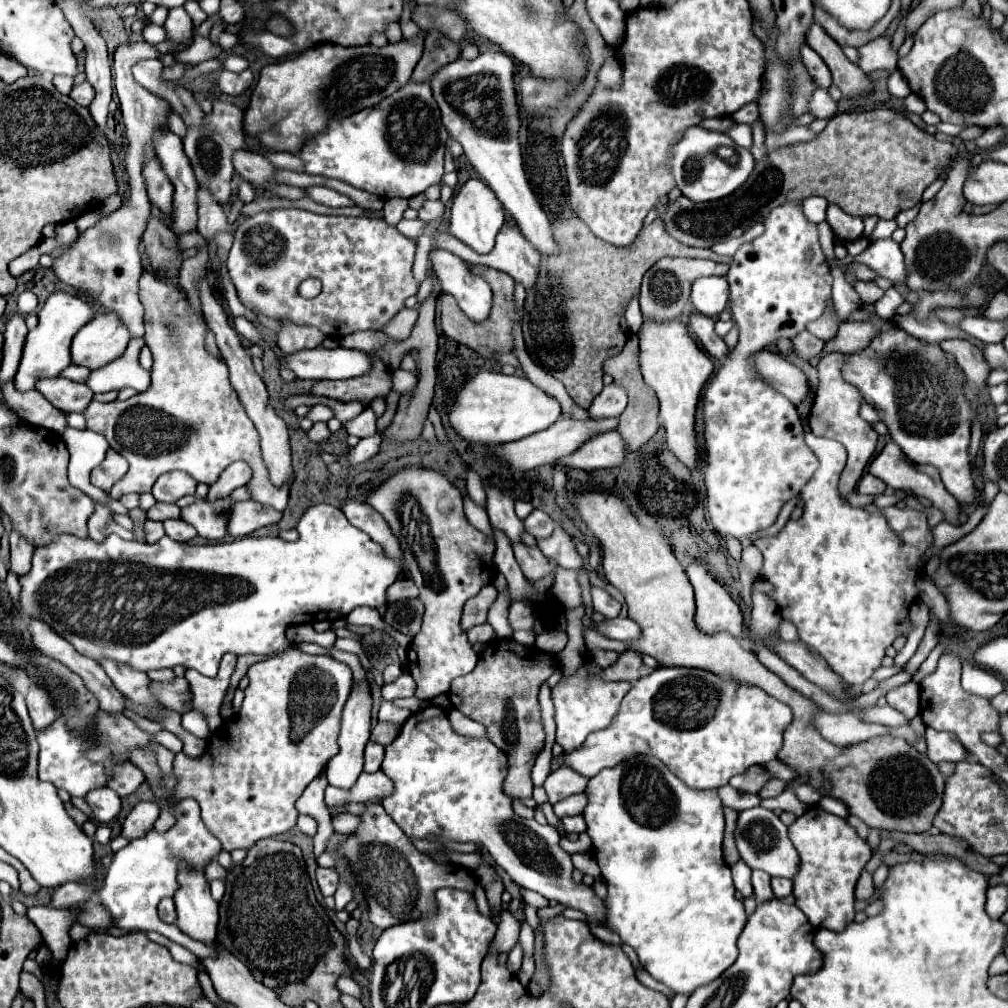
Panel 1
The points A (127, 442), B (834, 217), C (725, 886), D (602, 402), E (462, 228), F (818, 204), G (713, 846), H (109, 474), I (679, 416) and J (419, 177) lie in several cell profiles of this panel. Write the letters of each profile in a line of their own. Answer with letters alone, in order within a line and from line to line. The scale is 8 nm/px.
A
B
C G
D
E
F
H
I
J

